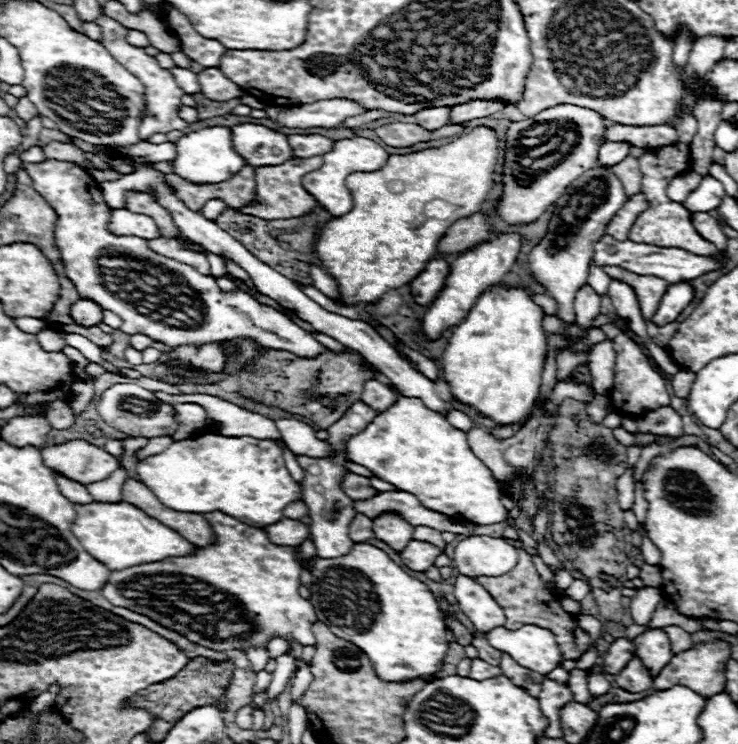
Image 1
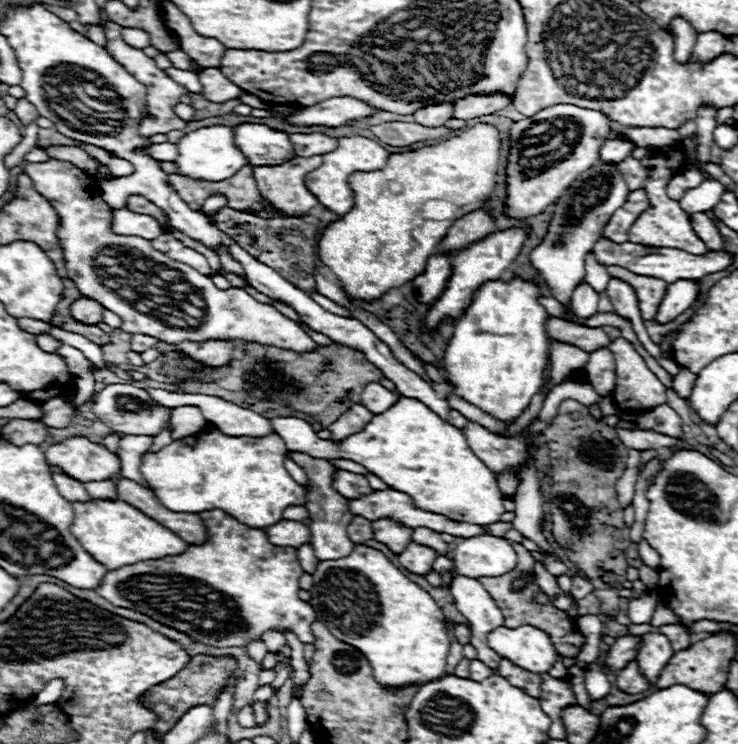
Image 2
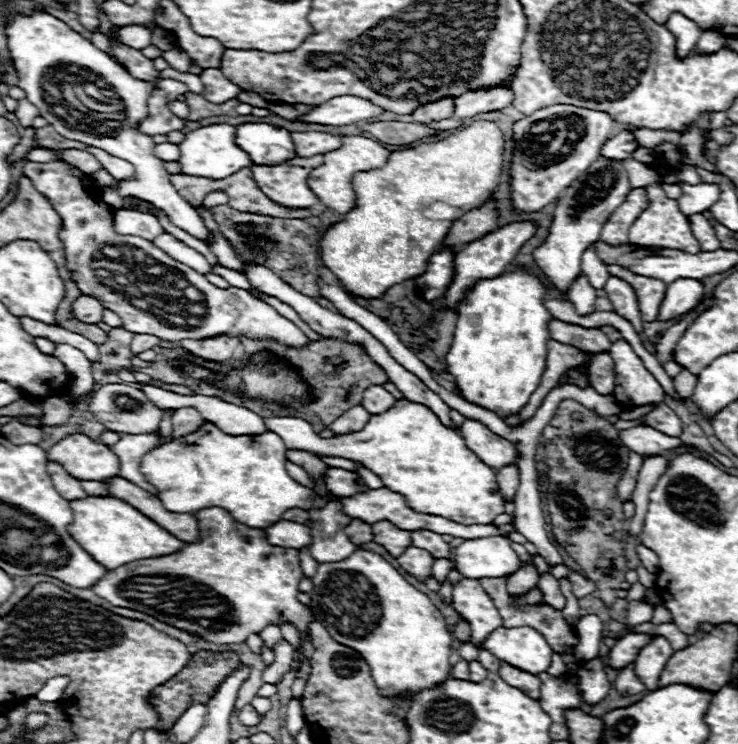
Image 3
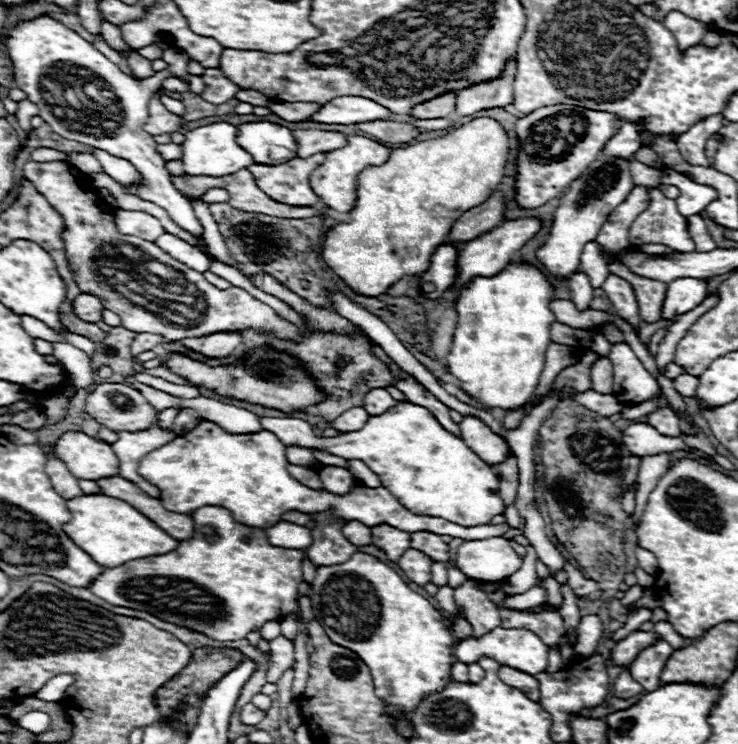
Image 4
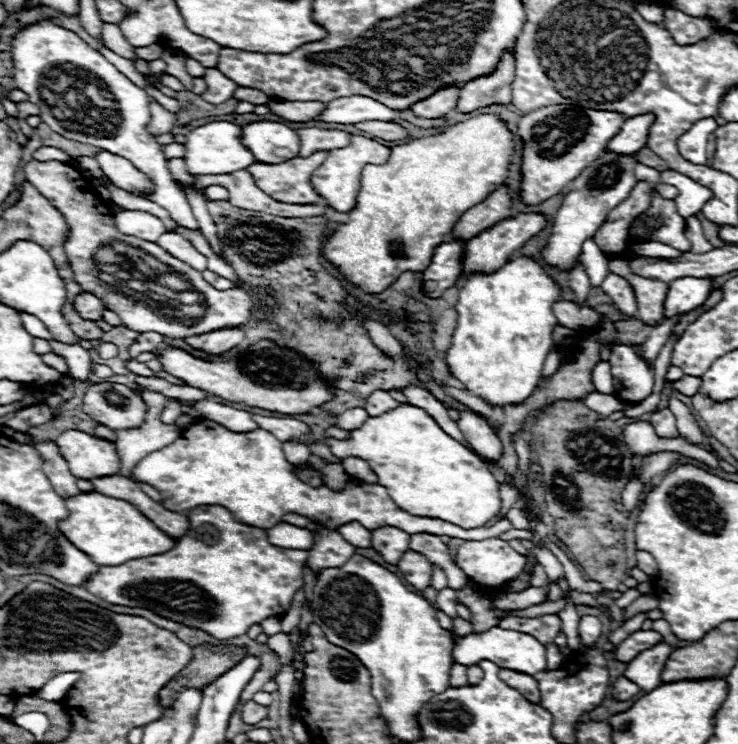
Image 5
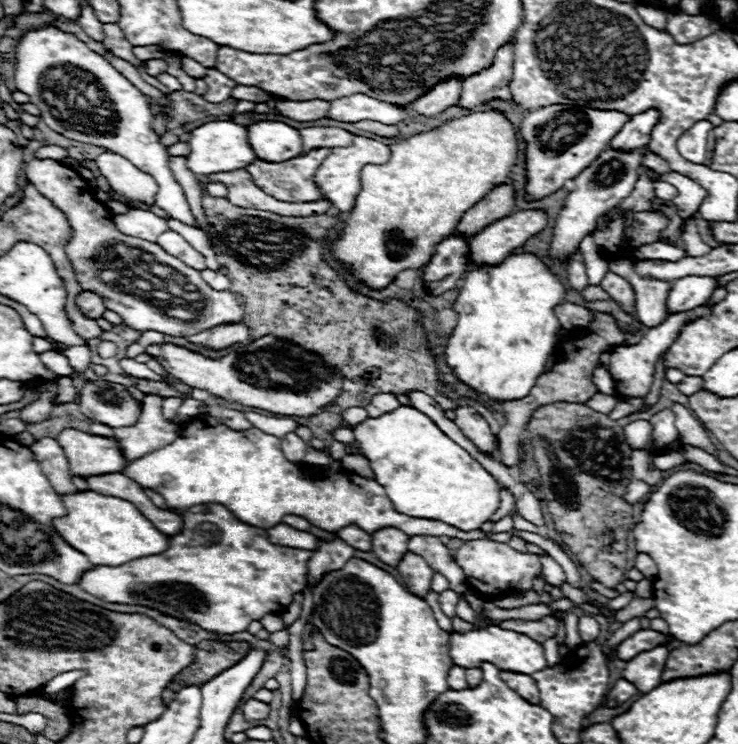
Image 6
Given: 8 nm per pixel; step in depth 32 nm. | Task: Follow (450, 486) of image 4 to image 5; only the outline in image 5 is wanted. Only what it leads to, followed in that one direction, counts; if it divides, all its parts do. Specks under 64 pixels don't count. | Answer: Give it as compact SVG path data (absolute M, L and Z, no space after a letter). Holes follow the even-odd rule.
M400 404L382 416L368 418L352 432L350 440L330 438L324 442L336 458L364 458L378 476L378 484L388 488L400 510L412 512L412 516L438 518L460 528L478 528L500 510L500 484L480 458L452 440L424 410L412 404ZM252 414L252 420L256 420L258 428L272 432L272 434L274 434L276 438L280 438L282 442L288 440L290 436L296 436L296 438L300 438L302 442L312 442L312 440L314 440L312 436L310 436L310 438L304 438L304 436L302 436L304 430L310 430L304 422L294 420L294 418L288 418L288 416L284 416L284 418L274 418L274 416Z

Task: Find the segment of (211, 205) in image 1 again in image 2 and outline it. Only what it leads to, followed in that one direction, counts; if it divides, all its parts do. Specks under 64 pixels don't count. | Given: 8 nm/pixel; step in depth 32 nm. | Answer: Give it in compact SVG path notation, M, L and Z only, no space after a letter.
M214 194L214 196L210 196L206 202L204 202L204 206L202 206L202 212L208 212L208 214L214 214L218 208L222 208L222 206L226 206L226 198L224 196L220 196L220 194Z

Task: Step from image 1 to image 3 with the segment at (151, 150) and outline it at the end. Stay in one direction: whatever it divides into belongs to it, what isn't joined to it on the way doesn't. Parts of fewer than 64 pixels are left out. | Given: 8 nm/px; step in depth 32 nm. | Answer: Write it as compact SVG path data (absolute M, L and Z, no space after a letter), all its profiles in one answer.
M170 142L156 144L154 146L154 154L160 156L164 162L170 162L170 160L178 160L180 158L180 148L178 148L178 144L170 144Z

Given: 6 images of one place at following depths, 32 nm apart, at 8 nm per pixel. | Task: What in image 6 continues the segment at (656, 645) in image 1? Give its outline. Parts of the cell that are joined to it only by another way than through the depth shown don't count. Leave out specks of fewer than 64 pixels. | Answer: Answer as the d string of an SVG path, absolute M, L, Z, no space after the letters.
M656 646L648 652L640 652L630 662L626 662L622 678L636 684L636 690L646 694L662 682L662 670L666 658L668 658L666 646Z

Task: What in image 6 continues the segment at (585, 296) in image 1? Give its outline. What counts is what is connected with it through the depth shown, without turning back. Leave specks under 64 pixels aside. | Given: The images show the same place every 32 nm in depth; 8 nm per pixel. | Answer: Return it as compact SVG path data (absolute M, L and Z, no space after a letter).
M576 250L572 256L568 256L566 272L568 272L570 288L582 292L588 286L588 278L586 278L586 270L584 270L584 262L582 262L582 252L580 250Z

